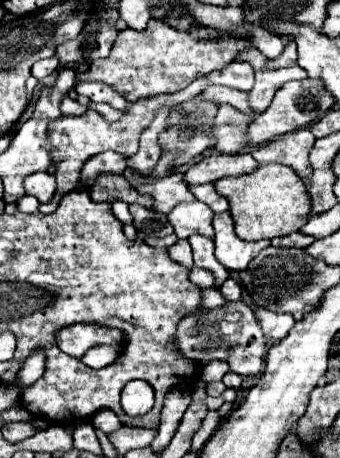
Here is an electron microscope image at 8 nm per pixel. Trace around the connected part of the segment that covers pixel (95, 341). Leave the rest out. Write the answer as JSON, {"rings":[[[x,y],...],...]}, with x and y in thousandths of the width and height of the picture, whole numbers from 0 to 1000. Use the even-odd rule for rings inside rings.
{"rings":[[[209,710],[168,727],[174,762],[226,784],[285,753],[359,753],[362,745],[365,731],[350,718],[297,710]]]}

